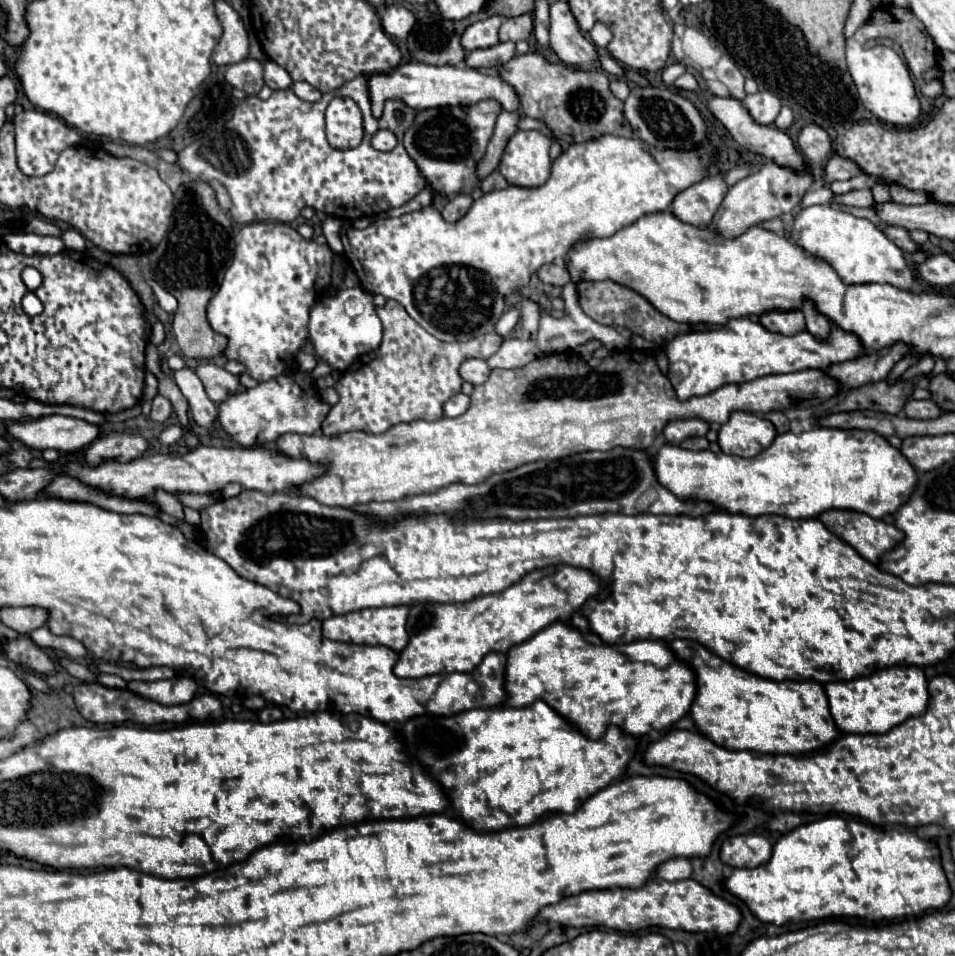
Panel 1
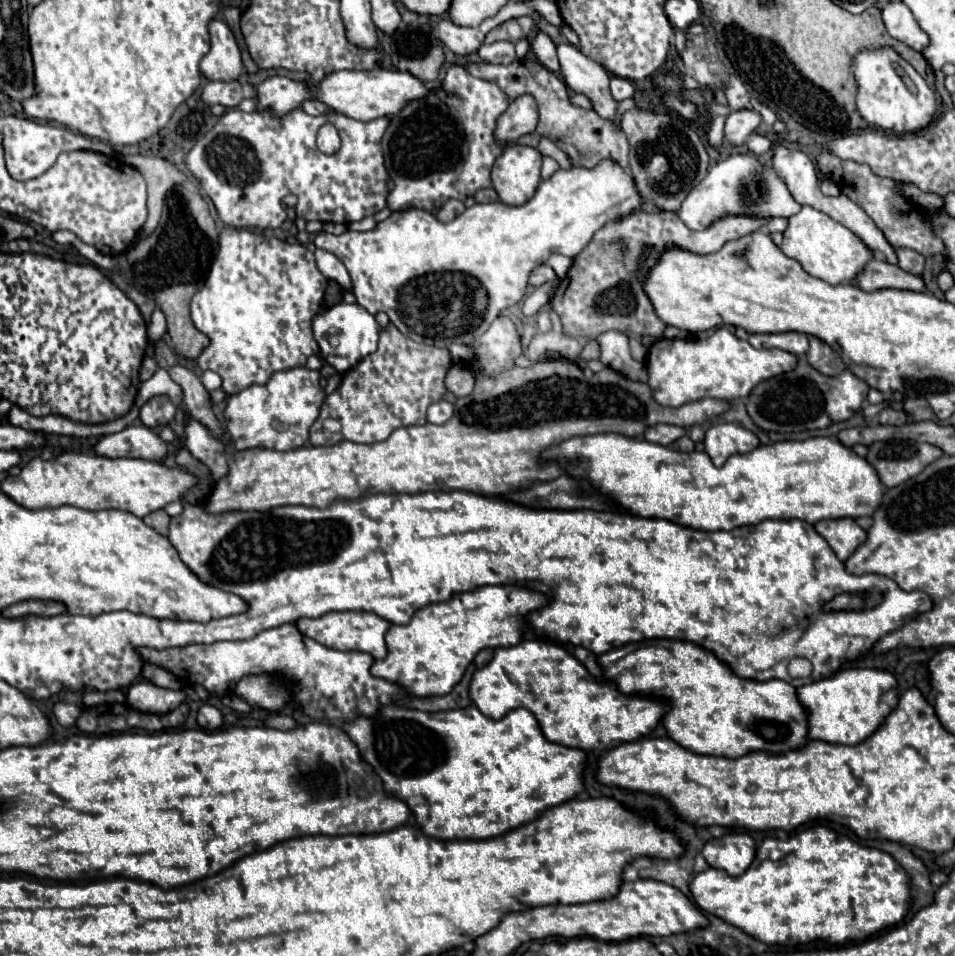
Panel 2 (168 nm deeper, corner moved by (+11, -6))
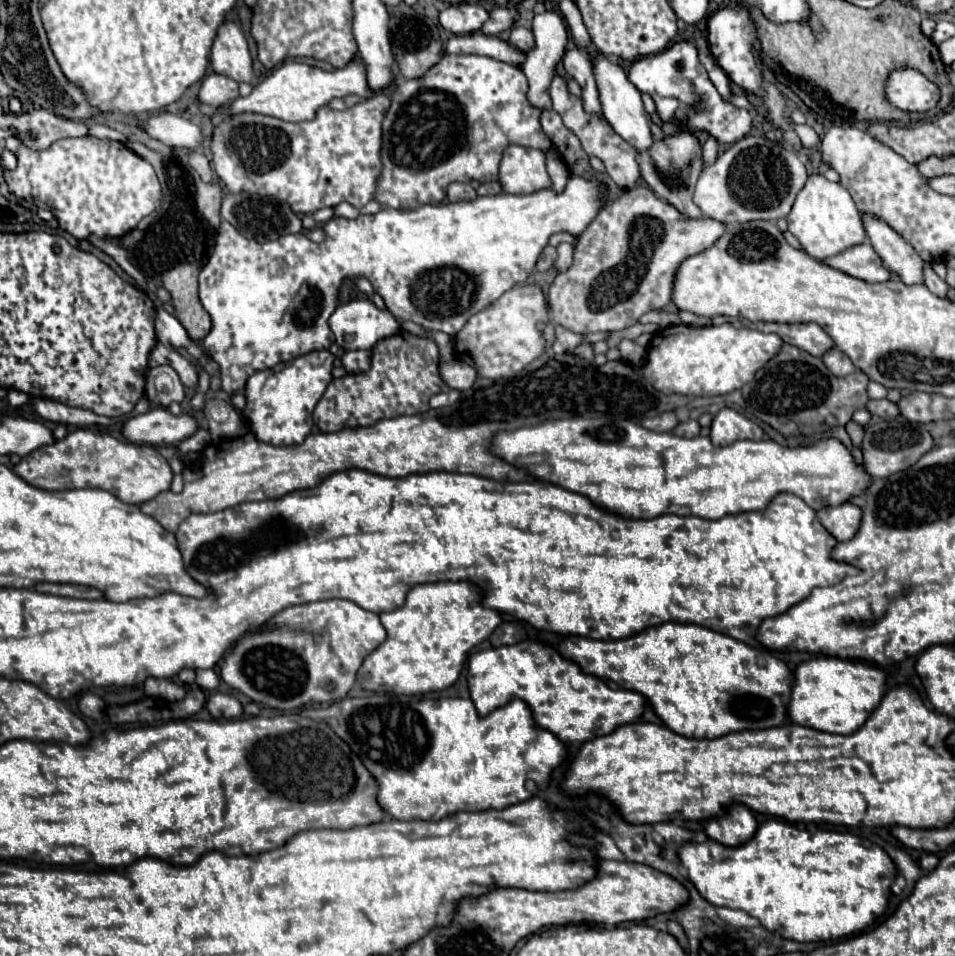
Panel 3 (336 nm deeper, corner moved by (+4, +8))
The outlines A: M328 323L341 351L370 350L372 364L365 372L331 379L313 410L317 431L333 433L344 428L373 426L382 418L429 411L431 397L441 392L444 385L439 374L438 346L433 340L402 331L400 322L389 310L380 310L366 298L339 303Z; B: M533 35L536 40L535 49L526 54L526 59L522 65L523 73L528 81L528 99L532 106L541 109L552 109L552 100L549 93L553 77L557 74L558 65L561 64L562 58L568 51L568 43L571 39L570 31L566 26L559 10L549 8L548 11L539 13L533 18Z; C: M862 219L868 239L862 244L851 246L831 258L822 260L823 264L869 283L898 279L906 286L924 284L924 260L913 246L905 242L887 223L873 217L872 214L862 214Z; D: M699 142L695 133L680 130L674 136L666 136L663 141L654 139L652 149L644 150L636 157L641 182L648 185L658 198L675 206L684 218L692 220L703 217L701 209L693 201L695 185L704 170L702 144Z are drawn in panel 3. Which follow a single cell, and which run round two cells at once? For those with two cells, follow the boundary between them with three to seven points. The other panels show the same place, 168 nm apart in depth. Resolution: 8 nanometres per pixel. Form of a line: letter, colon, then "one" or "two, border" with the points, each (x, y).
A: two, border (401, 331), (382, 338), (372, 350)
B: one
C: two, border (868, 240), (881, 260), (882, 265), (894, 278)
D: one

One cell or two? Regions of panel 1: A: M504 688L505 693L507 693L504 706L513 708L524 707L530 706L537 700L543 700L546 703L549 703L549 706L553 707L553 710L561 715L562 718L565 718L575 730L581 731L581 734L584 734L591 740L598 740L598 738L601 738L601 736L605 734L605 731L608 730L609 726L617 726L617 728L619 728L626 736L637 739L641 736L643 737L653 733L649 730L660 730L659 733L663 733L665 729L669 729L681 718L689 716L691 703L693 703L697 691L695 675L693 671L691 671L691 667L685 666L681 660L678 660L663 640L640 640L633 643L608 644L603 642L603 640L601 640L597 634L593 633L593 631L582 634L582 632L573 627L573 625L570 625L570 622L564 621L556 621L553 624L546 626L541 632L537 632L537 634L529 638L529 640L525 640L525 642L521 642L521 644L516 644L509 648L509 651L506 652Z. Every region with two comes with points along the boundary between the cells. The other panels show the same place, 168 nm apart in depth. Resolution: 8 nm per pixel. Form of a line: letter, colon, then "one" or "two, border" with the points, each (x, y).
A: one

